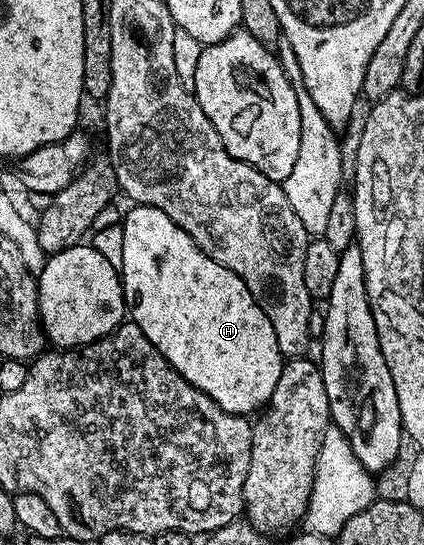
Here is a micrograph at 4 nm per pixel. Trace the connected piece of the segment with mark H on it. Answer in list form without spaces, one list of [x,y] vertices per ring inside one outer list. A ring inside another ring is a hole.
[[[138,204],[130,207],[130,209],[130,212],[126,211],[124,213],[119,224],[123,234],[123,262],[119,271],[121,285],[125,291],[125,306],[132,323],[137,324],[139,330],[143,330],[143,334],[147,334],[147,338],[153,343],[155,350],[159,350],[159,354],[163,354],[163,358],[167,358],[167,362],[171,367],[188,384],[203,390],[203,394],[207,394],[207,398],[214,400],[223,410],[227,410],[236,416],[248,417],[249,412],[254,411],[253,413],[256,413],[258,410],[264,409],[268,405],[271,394],[281,377],[283,357],[279,350],[279,342],[275,342],[275,330],[271,326],[265,311],[257,305],[257,297],[254,296],[251,290],[247,290],[247,286],[243,282],[243,278],[239,278],[239,274],[235,274],[230,268],[219,262],[215,262],[215,258],[208,256],[178,224],[171,222],[171,218],[167,218],[167,214],[163,214],[163,210],[152,208],[146,204]]]

